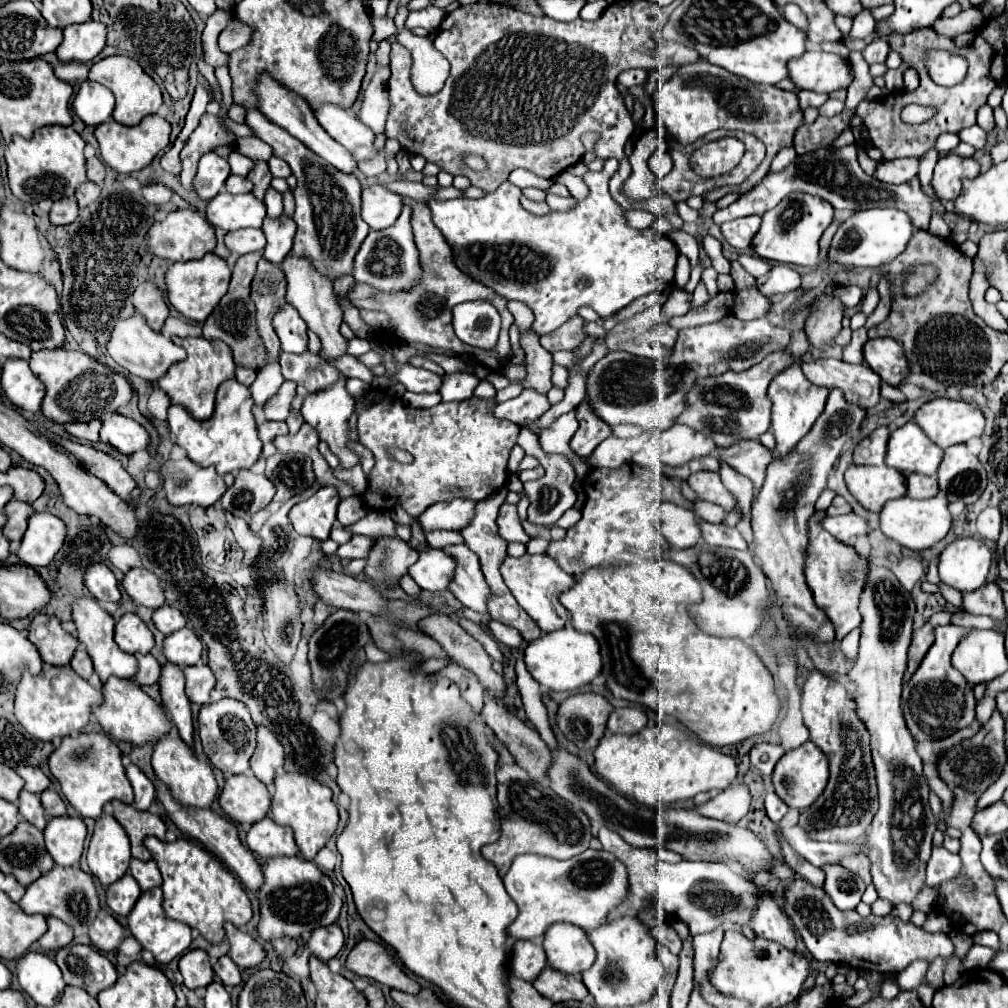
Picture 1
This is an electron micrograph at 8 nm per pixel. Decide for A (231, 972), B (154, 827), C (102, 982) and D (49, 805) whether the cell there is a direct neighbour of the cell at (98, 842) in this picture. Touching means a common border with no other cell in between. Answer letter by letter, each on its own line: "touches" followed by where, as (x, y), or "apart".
A: apart
B: touches (125, 833)
C: apart
D: apart

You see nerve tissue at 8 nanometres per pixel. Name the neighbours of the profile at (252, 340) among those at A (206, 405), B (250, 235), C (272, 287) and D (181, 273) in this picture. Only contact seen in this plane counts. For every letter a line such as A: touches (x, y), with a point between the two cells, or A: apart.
A: touches (223, 343)
B: touches (250, 252)
C: touches (255, 312)
D: touches (222, 297)

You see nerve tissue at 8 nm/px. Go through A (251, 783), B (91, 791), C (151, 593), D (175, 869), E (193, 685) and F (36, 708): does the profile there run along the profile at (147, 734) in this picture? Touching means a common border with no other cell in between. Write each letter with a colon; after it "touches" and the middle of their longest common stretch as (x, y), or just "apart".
A: apart
B: touches (105, 732)
C: apart
D: apart
E: apart
F: touches (96, 705)

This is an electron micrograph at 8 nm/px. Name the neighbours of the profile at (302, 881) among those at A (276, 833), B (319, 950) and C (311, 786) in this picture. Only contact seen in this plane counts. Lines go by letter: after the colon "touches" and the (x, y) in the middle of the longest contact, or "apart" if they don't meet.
A: touches (280, 855)
B: touches (318, 927)
C: touches (305, 858)

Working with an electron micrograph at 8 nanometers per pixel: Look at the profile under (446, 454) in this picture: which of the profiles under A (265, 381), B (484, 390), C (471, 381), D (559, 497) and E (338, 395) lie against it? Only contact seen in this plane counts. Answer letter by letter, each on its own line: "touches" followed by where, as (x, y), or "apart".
A: apart
B: touches (482, 399)
C: touches (457, 400)
D: touches (518, 435)
E: touches (355, 403)

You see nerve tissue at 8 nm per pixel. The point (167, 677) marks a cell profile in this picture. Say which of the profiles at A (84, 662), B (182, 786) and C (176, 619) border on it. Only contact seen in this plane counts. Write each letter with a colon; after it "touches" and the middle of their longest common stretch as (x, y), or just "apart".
A: apart
B: touches (182, 739)
C: apart

